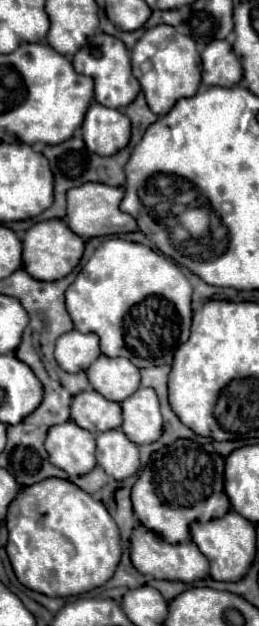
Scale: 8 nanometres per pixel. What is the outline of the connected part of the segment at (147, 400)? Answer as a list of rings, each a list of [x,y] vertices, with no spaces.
[[[137,389],[123,403],[123,433],[137,445],[153,443],[163,433],[159,399],[153,389]]]

